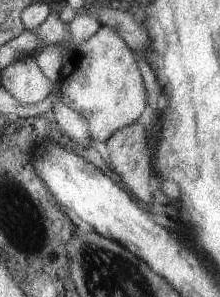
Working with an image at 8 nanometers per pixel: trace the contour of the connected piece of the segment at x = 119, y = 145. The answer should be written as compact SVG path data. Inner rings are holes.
M144 118L136 120L126 128L120 128L106 140L106 146L110 150L108 154L110 170L116 172L126 182L126 188L134 198L148 202L150 164L142 120Z

